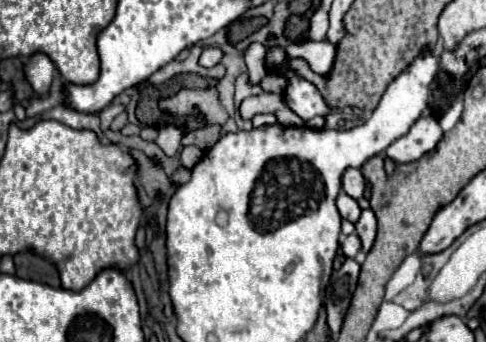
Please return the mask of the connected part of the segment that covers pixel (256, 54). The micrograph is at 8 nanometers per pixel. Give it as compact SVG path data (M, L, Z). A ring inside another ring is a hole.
M253 43L247 53L245 53L245 63L249 67L249 81L251 85L260 84L261 79L267 75L267 61L265 61L265 55L267 55L267 49L261 45L261 43Z

